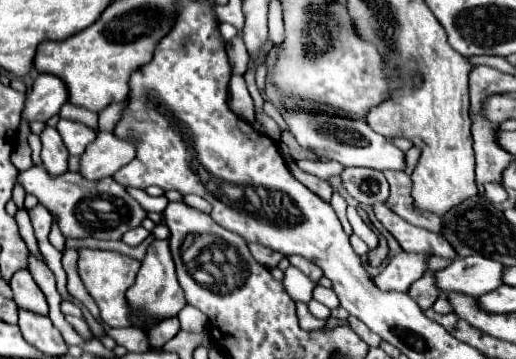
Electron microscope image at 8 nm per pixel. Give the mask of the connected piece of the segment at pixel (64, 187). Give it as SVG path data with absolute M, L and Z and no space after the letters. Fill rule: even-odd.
M30 167L30 169L26 169L26 171L20 171L18 173L18 177L16 177L16 183L18 185L22 185L24 187L24 191L26 193L30 193L30 195L36 195L38 199L40 199L40 203L56 217L56 221L58 221L58 227L60 227L60 231L62 231L62 235L66 237L66 239L84 239L84 237L94 237L94 239L100 239L100 241L118 241L118 239L122 239L122 235L126 233L126 231L130 231L130 229L134 229L134 227L138 227L140 225L140 221L146 217L146 211L124 191L124 187L122 185L118 185L118 183L114 183L114 179L112 177L106 177L106 179L100 179L100 181L94 181L94 183L90 183L90 181L86 181L86 179L82 179L82 177L78 177L76 173L72 173L72 171L66 171L66 173L62 173L62 175L50 175L46 169L42 169L42 167ZM98 195L100 195L100 201L106 197L106 201L114 201L114 205L116 205L116 201L120 201L122 199L122 209L120 209L120 203L112 209L112 211L108 211L106 215L100 211L98 213L98 205L96 205L96 201L98 201Z

